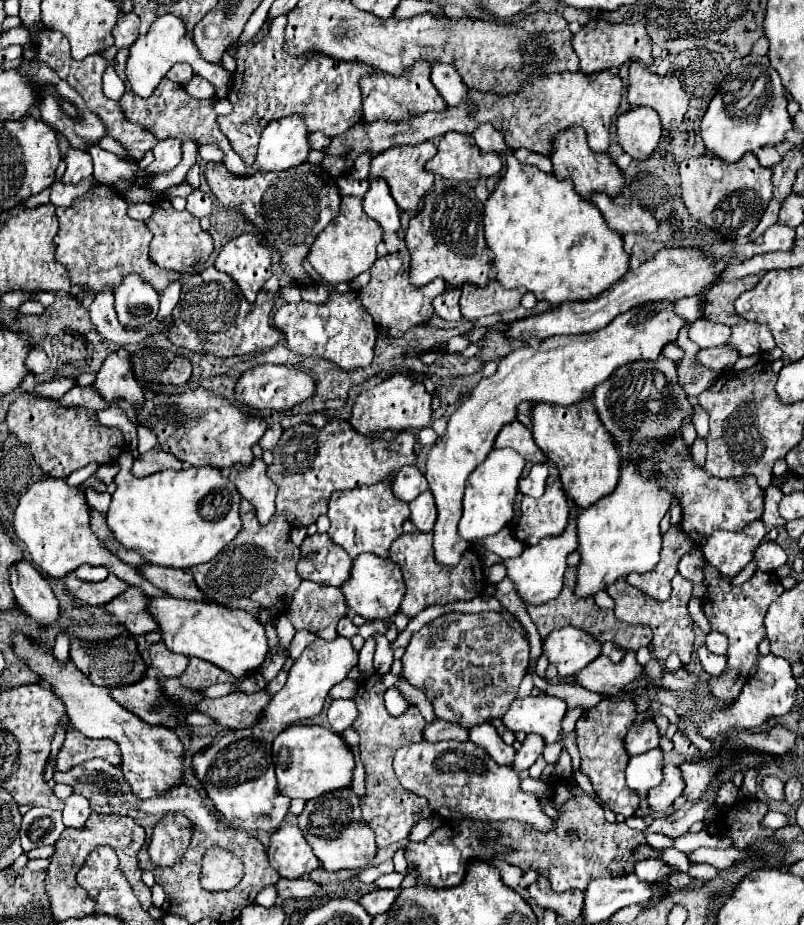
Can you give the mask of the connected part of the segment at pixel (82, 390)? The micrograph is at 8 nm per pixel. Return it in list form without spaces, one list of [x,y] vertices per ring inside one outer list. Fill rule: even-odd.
[[[73,387],[59,399],[61,407],[87,407],[87,409],[105,409],[107,403],[93,391],[93,387]]]

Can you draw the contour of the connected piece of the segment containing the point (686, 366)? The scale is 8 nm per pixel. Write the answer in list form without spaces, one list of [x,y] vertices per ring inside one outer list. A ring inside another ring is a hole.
[[[685,325],[679,331],[675,341],[681,349],[685,349],[685,357],[681,359],[681,367],[677,369],[677,375],[679,375],[679,385],[683,387],[683,391],[693,399],[693,397],[699,397],[701,391],[713,385],[713,379],[717,379],[717,373],[695,363],[697,345],[687,337],[687,331],[689,331],[689,325]]]

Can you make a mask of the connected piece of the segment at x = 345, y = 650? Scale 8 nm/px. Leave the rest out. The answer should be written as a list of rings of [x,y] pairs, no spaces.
[[[337,637],[335,641],[315,639],[299,659],[295,659],[285,687],[275,693],[269,705],[263,707],[257,723],[247,729],[227,729],[217,733],[217,741],[195,753],[191,769],[205,787],[215,809],[225,817],[233,829],[241,831],[275,831],[289,811],[289,797],[281,797],[275,781],[275,767],[271,761],[271,743],[295,721],[317,717],[323,709],[329,689],[343,681],[357,665],[357,651],[351,641]]]

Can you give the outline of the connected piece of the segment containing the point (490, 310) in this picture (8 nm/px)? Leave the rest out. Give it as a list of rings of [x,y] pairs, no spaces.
[[[491,279],[489,287],[485,289],[477,289],[469,283],[465,283],[461,289],[461,313],[469,321],[515,309],[519,307],[521,297],[527,293],[527,289],[503,289],[495,279]]]

